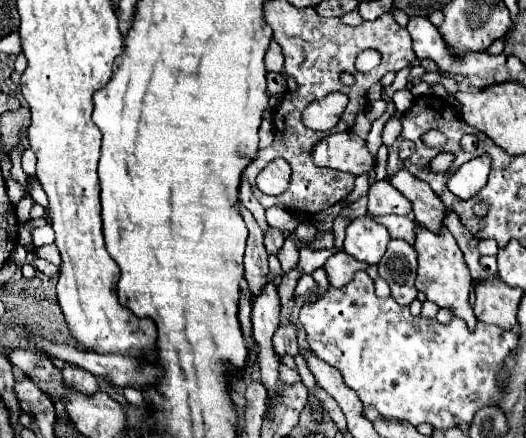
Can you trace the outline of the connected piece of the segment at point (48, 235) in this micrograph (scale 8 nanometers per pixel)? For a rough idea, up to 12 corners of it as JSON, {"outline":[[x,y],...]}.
{"outline":[[32,230],[32,240],[36,246],[52,244],[54,230]]}

